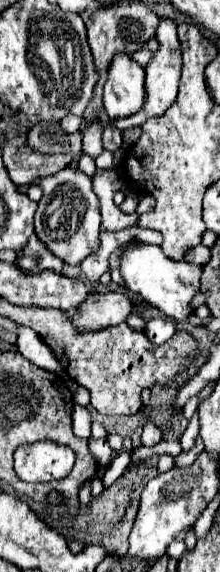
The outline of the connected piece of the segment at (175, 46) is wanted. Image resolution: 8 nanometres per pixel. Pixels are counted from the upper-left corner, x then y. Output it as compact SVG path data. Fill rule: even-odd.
M161 18L155 38L159 42L157 54L153 56L153 62L149 62L149 66L145 66L145 94L147 94L145 106L129 118L111 120L112 126L121 131L131 128L131 126L141 126L147 118L163 114L173 104L173 100L177 96L177 86L179 86L179 76L181 76L181 46L177 40L177 24L169 18Z

